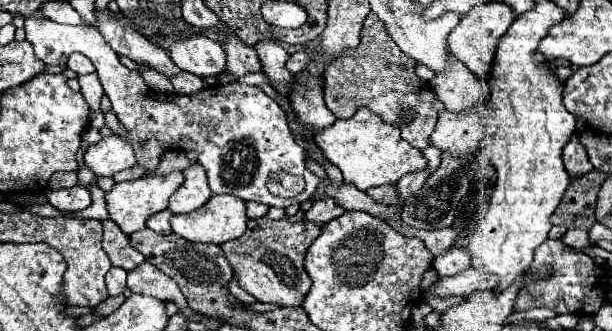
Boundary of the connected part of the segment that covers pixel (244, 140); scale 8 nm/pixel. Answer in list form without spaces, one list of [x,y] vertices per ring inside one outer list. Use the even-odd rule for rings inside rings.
[[[25,19],[25,31],[27,39],[35,47],[35,55],[47,63],[47,65],[65,65],[67,57],[75,51],[87,55],[97,73],[99,81],[105,89],[105,95],[111,99],[111,107],[119,119],[119,123],[125,127],[123,139],[133,147],[137,165],[145,167],[147,173],[155,171],[160,162],[161,153],[169,149],[183,149],[183,151],[197,151],[197,161],[205,167],[209,177],[209,187],[213,193],[221,195],[235,195],[243,201],[257,201],[265,203],[269,207],[289,207],[293,203],[303,203],[313,195],[319,177],[305,169],[305,151],[293,141],[285,111],[259,87],[245,85],[245,83],[231,83],[231,85],[219,85],[219,87],[207,87],[193,95],[163,95],[151,91],[139,71],[129,71],[121,61],[119,55],[105,43],[97,27],[73,27],[73,25],[61,25],[49,19]]]

